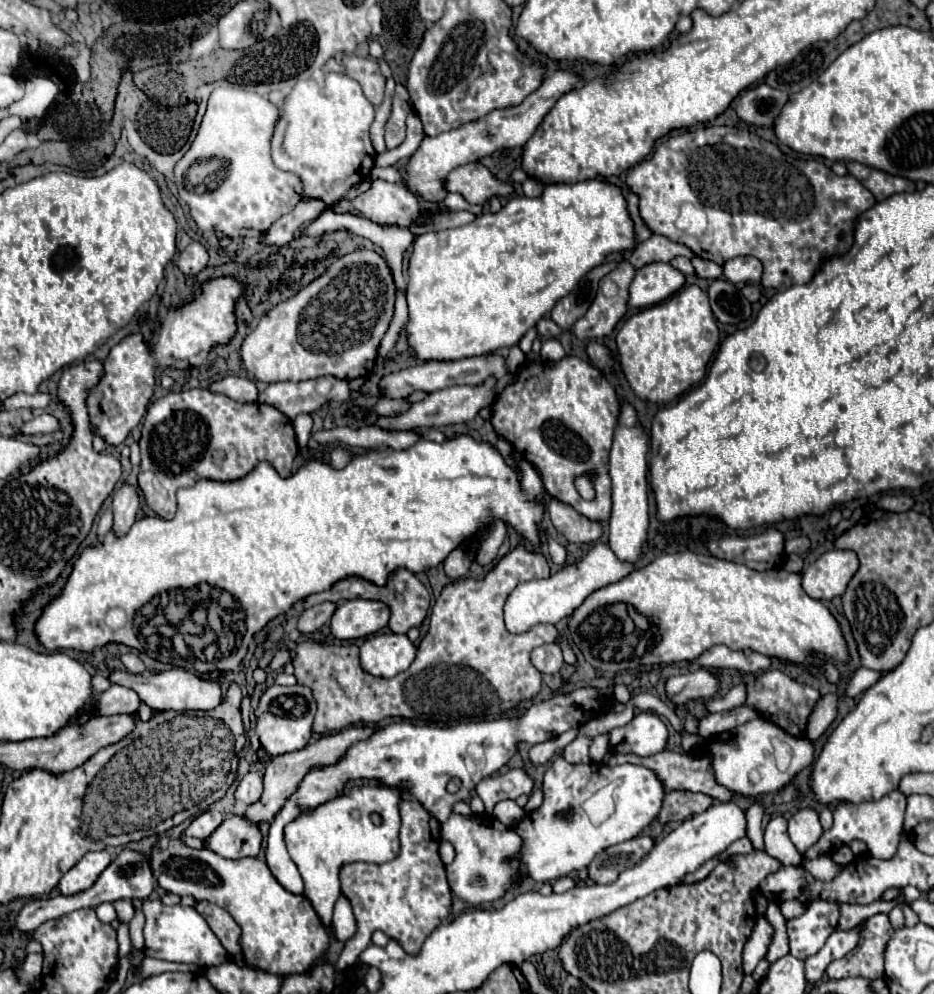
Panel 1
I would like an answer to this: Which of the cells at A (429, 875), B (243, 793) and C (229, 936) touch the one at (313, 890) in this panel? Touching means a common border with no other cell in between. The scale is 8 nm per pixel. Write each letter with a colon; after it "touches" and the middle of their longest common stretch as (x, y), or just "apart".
A: touches (372, 862)
B: apart
C: apart

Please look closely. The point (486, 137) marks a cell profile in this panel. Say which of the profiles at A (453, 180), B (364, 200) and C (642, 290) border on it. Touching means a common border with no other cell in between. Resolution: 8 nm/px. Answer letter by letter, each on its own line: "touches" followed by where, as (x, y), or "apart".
A: touches (455, 168)
B: touches (410, 190)
C: apart

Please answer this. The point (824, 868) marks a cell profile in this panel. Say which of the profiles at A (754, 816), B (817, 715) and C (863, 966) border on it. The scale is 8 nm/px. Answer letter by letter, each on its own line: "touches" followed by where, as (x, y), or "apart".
A: apart
B: apart
C: apart

